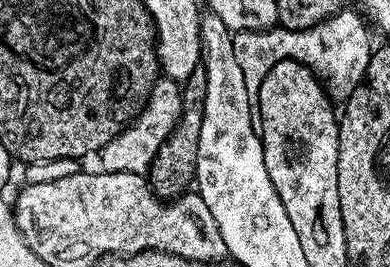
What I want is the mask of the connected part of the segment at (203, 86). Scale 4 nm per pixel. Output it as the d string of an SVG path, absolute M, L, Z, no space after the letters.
M199 66L191 73L189 79L184 80L181 87L181 116L175 125L175 129L163 141L163 145L157 150L157 156L150 162L147 178L150 186L158 198L163 200L173 200L182 196L194 186L197 174L197 154L199 153L199 129L203 125L203 109L205 108L205 98L207 97L207 73L204 66Z

